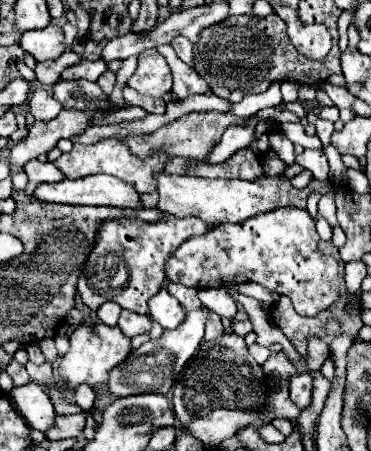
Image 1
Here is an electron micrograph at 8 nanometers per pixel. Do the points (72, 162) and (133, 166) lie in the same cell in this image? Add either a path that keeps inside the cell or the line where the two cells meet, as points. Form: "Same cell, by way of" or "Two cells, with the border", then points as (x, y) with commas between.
Same cell, by way of (89, 157)

